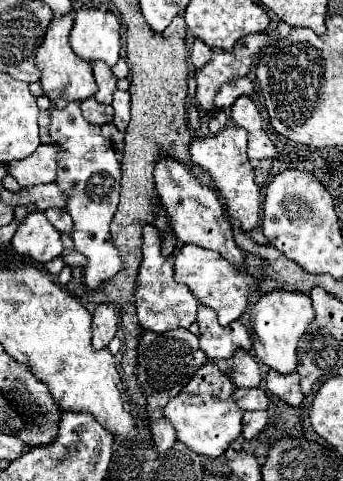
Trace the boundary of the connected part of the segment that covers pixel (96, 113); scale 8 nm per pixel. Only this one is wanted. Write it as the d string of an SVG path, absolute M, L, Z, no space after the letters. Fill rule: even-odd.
M86 98L80 102L80 108L84 112L84 118L90 120L90 122L96 122L96 124L106 124L106 122L112 122L114 118L114 110L112 106L106 106L106 104L98 104L94 98Z

